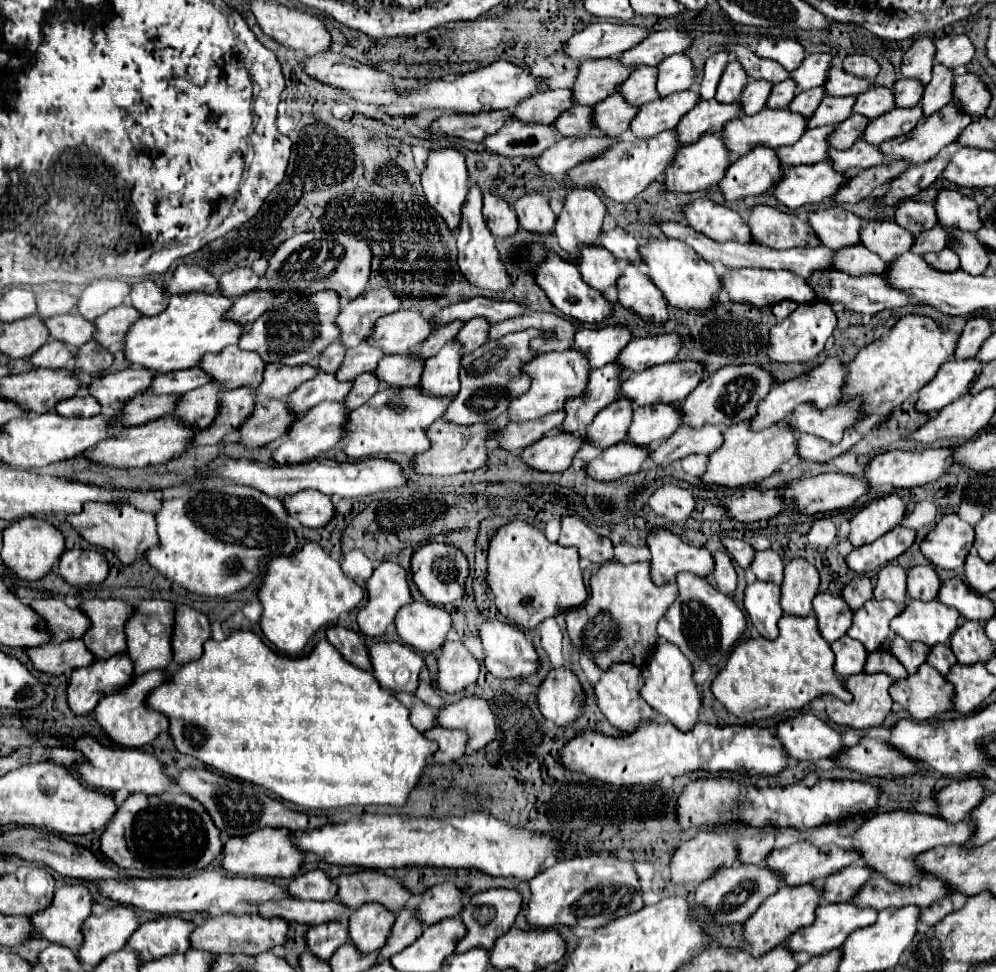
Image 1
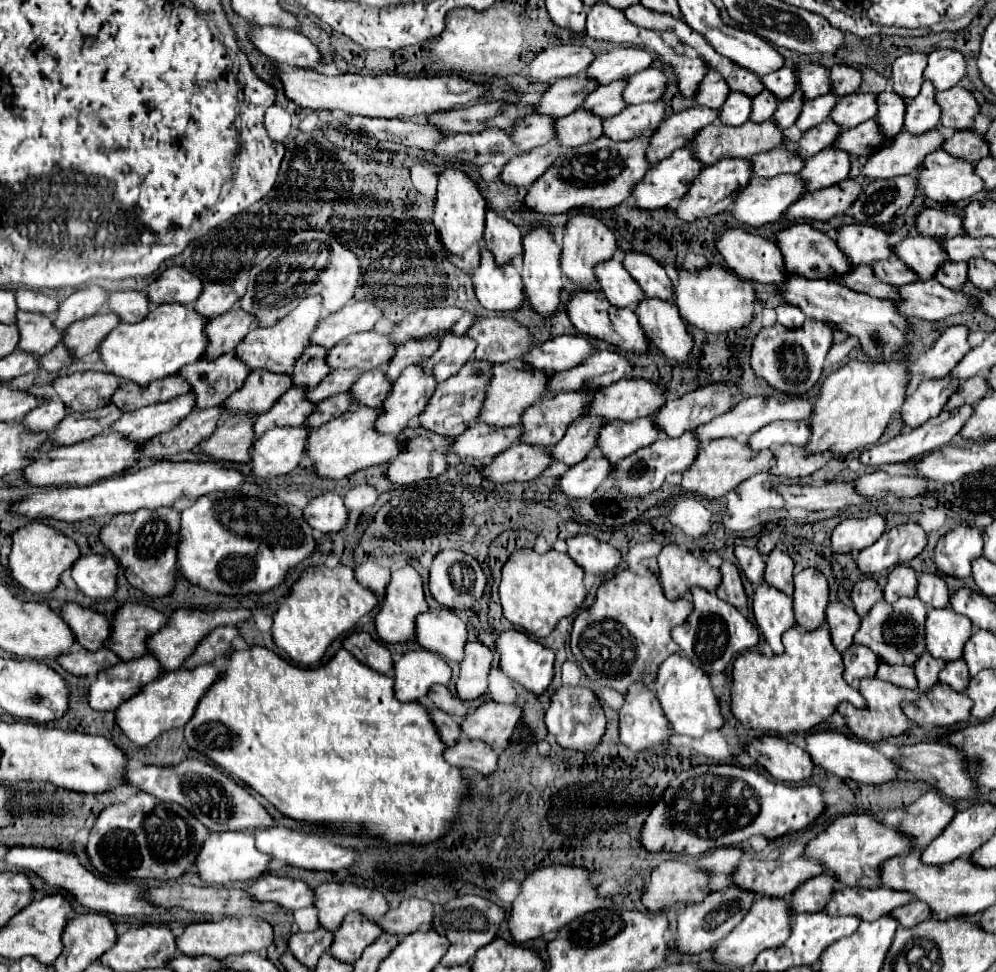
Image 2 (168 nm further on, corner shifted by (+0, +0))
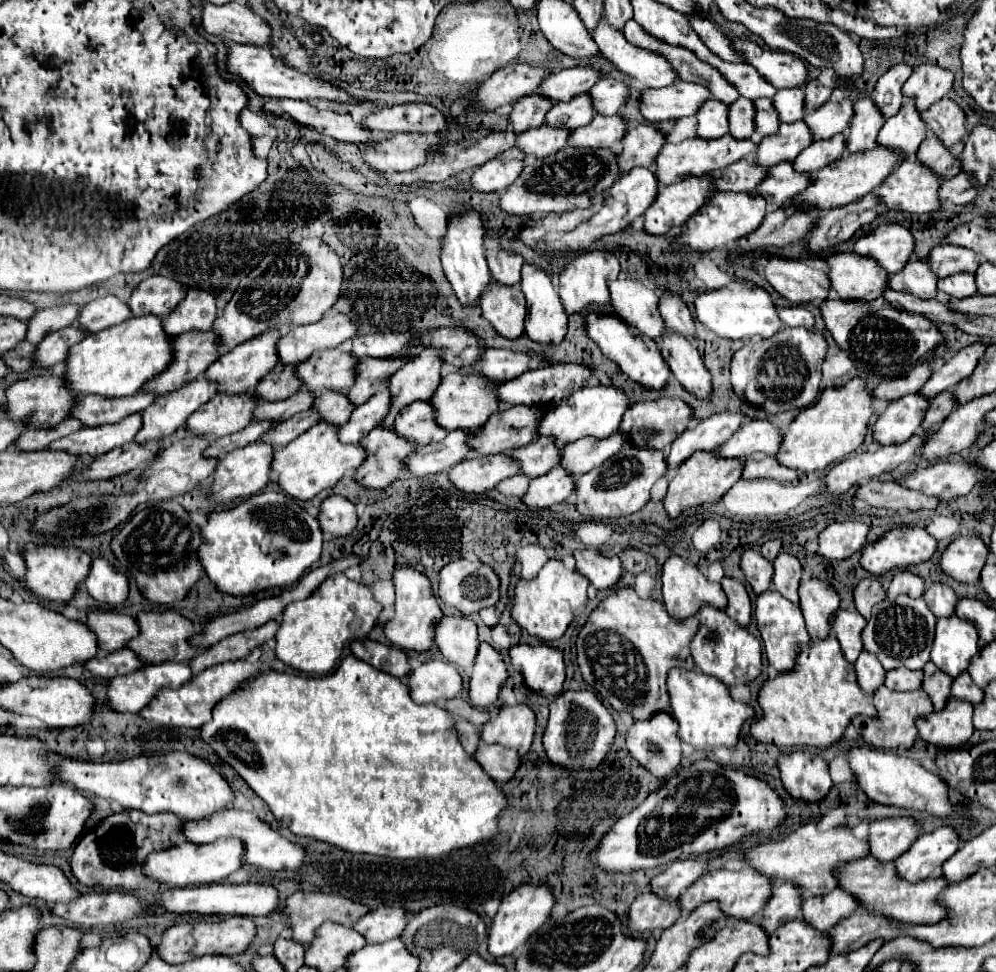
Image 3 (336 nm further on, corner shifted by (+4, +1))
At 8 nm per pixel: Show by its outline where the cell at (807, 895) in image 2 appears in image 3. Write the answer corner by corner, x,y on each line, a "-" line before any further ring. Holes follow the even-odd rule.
786,883
786,885
776,885
772,889
772,895
762,911
762,915
758,917
758,923
764,925
766,933
772,935
778,925
784,925
788,921
796,921
802,917
802,911
800,911
800,905
802,905
802,897
800,897
800,889
796,889
794,885

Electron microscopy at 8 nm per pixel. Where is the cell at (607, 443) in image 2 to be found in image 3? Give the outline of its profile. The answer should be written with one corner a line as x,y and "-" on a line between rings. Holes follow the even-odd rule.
614,433
608,439
594,439
594,437
582,437
580,441
574,441
572,445
566,445
560,455
560,465
572,475
584,475
594,467
600,467
606,459
616,455
622,445
626,445
626,437
622,433

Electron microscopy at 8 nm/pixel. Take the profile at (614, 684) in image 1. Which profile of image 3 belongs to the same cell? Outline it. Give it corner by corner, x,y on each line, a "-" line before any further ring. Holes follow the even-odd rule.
656,713
648,721
636,721
626,735
626,745
628,745
628,751
632,753
632,757
658,779
672,777
676,773
676,769
680,767
682,747
680,747
680,739
678,739
676,729
678,729
678,725
668,713
-
674,741
678,741
678,743
674,743

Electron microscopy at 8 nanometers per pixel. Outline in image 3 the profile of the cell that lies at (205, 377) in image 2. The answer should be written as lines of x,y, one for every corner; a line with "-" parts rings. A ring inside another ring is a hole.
198,377
182,389
154,399
154,403
142,411
142,429
136,433
134,441
140,445
148,441
162,441
180,429
184,421
214,395
216,383
206,377

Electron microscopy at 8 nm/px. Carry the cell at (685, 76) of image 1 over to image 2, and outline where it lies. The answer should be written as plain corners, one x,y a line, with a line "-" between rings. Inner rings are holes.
648,68
628,78
628,86
624,90
624,100
628,104
656,102
664,96
668,86
668,78
662,68

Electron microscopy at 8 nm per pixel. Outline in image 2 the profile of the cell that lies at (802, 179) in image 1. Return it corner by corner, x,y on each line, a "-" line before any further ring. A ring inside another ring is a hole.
782,174
776,178
752,178
748,188
738,194
732,214
746,226
764,226
784,216
784,210
798,202
806,186
798,174

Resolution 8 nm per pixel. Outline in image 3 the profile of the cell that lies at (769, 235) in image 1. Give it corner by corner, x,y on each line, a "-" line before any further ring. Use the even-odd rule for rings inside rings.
858,253
826,255
830,265
832,291
838,299
850,301
874,301
888,289
888,273
878,265
874,257
862,257

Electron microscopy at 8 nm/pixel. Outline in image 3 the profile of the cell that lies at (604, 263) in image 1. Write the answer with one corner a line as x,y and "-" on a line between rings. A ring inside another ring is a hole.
632,279
610,281
608,287
612,295
612,307
624,323
636,327
640,335
652,337
654,341
664,337
666,325
660,317
658,297
652,287

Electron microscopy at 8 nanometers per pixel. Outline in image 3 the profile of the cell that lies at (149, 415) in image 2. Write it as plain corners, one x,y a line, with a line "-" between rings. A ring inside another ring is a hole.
128,415
124,421
114,425
100,425
92,429
80,429
76,433
70,433
68,437
62,437
58,441
52,441
48,445
48,451
64,451
76,457
98,457
104,455
124,443
130,443
134,435
140,431
142,415

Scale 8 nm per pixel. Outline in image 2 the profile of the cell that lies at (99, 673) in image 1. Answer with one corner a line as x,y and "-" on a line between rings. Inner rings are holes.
144,654
136,660
120,662
108,670
102,670
88,690
88,704
94,710
116,710
124,700
140,692
140,688
156,676
162,668
150,654

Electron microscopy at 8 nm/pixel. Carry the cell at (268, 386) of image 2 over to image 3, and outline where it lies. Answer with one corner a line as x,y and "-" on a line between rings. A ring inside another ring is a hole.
214,395
208,403
196,409
186,421
186,433
202,437
224,437
238,433
252,421
252,409
258,401
244,395

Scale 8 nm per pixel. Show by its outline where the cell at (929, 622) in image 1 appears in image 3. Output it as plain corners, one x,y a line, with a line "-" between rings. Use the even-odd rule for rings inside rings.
956,615
938,619
936,639
932,647
932,663
950,677
968,671
970,661
980,653
978,633
970,621
960,621

